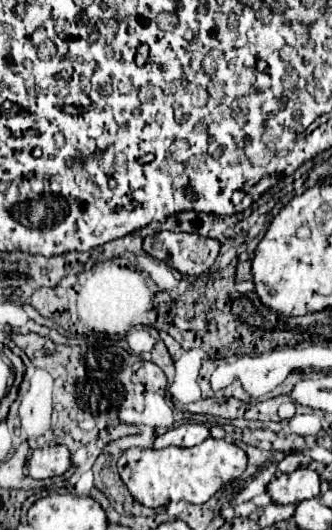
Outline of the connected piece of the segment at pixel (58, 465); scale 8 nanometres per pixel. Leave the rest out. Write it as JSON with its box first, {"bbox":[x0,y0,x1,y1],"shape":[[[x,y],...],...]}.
{"bbox":[28,444,70,480],"shape":[[[62,444],[54,446],[44,446],[32,452],[30,456],[30,470],[28,474],[36,480],[42,478],[52,478],[52,476],[62,476],[70,468],[70,452]]]}

